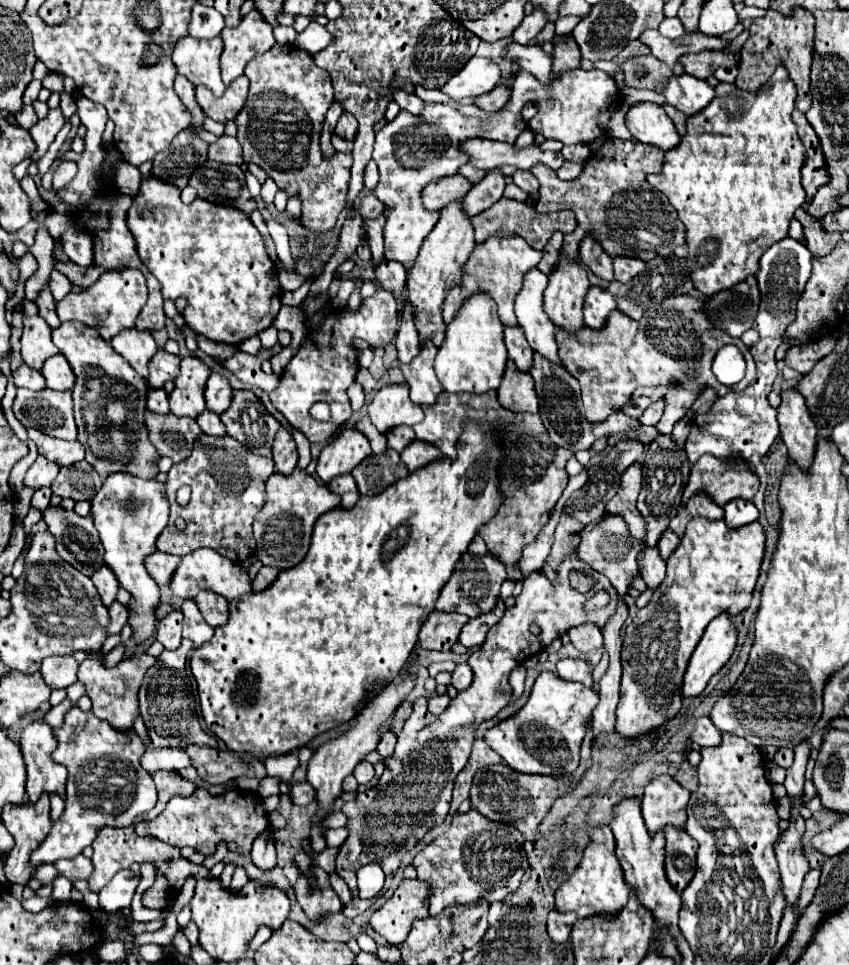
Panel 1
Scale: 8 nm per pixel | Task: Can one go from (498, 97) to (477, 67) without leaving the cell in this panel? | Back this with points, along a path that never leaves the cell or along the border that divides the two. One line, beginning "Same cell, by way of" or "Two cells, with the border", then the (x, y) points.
Two cells, with the border (472, 101), (476, 99), (476, 97), (491, 92), (500, 83)

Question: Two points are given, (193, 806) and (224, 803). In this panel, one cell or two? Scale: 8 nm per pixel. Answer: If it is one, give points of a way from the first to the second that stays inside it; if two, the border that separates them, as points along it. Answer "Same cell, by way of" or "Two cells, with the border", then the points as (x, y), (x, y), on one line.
Same cell, by way of (208, 800)

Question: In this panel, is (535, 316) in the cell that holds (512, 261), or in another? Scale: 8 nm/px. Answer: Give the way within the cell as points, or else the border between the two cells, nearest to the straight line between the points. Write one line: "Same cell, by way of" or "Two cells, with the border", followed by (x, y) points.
Two cells, with the border (518, 325), (517, 317), (514, 313), (514, 301), (519, 290), (522, 288), (525, 274), (531, 268), (537, 267)

